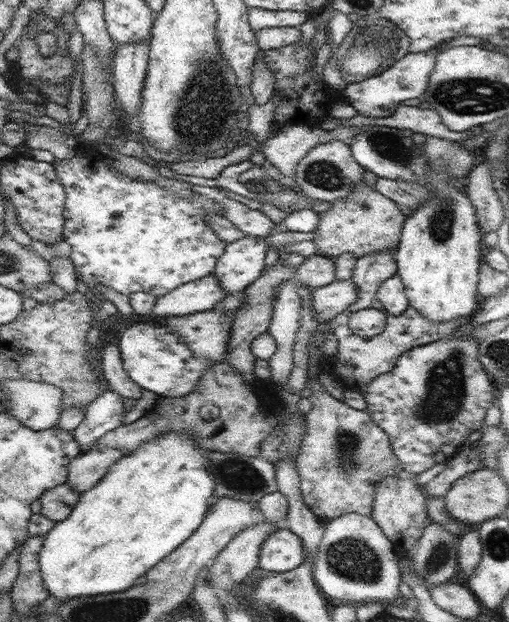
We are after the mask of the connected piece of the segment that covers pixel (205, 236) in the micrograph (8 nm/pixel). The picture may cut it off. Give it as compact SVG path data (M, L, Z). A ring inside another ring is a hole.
M75 156L56 159L54 169L66 190L63 239L71 245L71 260L76 277L97 296L103 296L102 286L130 296L135 292L164 296L176 287L197 281L214 273L218 258L228 245L205 222L210 214L223 215L223 209L201 193L194 192L190 199L177 195L153 181L132 179L119 174L102 157Z

